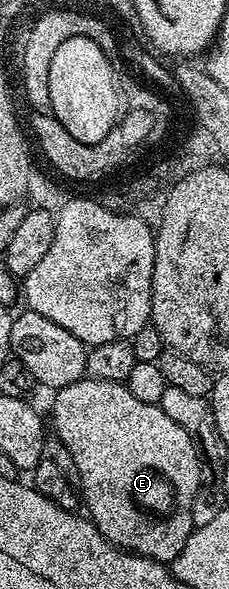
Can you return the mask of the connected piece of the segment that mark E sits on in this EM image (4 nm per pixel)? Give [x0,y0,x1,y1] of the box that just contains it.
[50,378,202,566]

